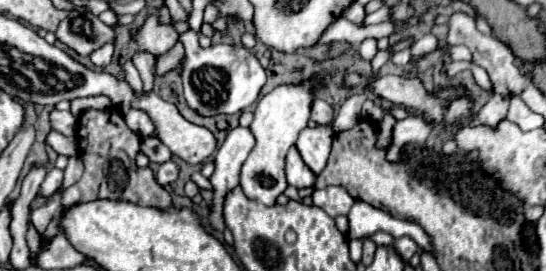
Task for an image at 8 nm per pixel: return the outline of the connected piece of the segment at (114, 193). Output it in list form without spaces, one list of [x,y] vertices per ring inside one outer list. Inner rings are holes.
[[[116,108],[108,110],[86,110],[78,122],[78,146],[84,160],[84,176],[70,186],[62,196],[62,208],[70,208],[78,202],[88,202],[94,198],[114,198],[128,200],[144,206],[170,208],[170,194],[156,180],[150,168],[138,168],[134,158],[140,152],[140,136],[132,132],[124,116]],[[106,182],[106,186],[104,186]]]

